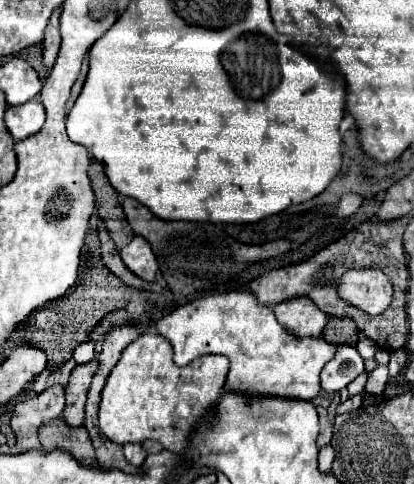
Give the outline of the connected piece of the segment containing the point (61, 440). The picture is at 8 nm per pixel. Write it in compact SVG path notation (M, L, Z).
M55 419L49 425L43 425L39 431L39 439L45 451L63 449L71 453L81 465L93 467L95 465L95 451L85 427L73 429L63 419Z

